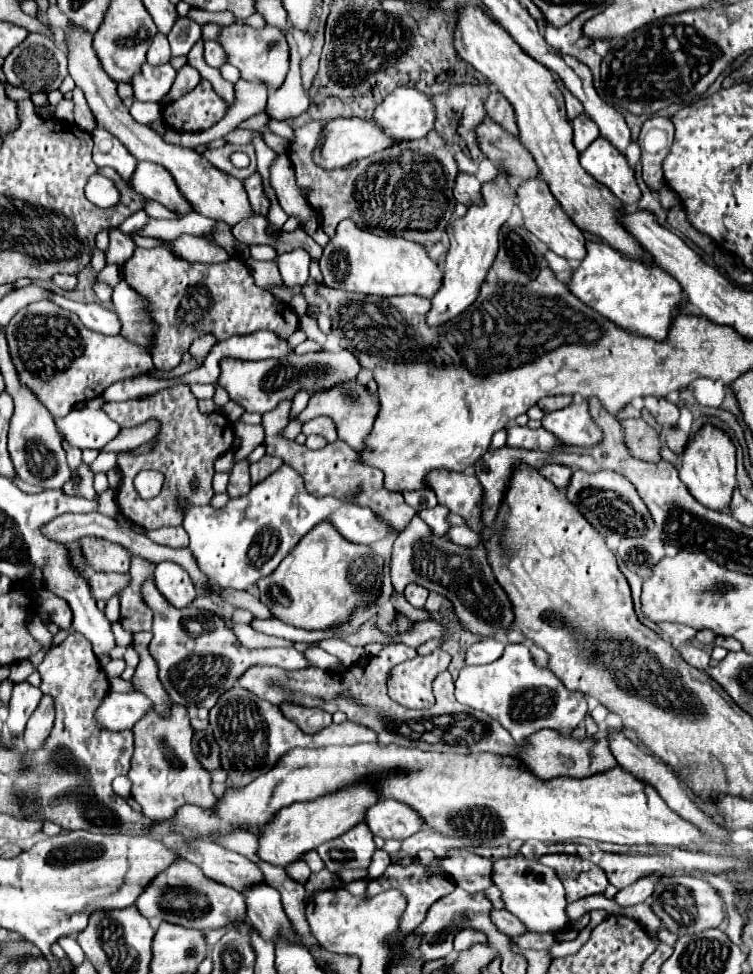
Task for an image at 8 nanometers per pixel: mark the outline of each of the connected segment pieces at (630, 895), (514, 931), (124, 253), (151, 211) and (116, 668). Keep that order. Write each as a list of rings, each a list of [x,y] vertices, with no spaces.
[[[653,873],[653,875],[641,877],[635,885],[629,885],[629,887],[621,889],[621,891],[615,895],[615,901],[617,901],[621,907],[649,901],[651,895],[653,895],[653,889],[655,889],[655,885],[659,883],[661,877],[663,877],[661,873]]]
[[[493,909],[491,911],[491,919],[493,919],[495,927],[501,933],[505,933],[507,937],[519,937],[519,935],[523,935],[527,931],[527,927],[515,915],[511,915],[509,911],[497,911],[497,909]]]
[[[119,229],[109,231],[109,247],[105,251],[105,263],[123,265],[135,251],[135,241],[131,233],[123,233]]]
[[[143,197],[143,201],[145,201],[145,213],[149,215],[149,217],[175,217],[175,213],[171,213],[171,211],[167,211],[161,203],[157,203],[157,201],[153,201],[153,199],[149,199],[149,197]]]
[[[111,659],[105,667],[103,667],[105,675],[111,679],[111,677],[119,677],[123,671],[125,671],[125,659]]]

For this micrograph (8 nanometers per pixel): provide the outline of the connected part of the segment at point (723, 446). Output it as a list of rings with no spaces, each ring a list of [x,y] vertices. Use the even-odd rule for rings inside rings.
[[[705,423],[697,433],[691,435],[687,447],[681,455],[681,471],[679,477],[687,485],[689,493],[705,507],[723,511],[729,507],[731,493],[735,489],[735,445],[729,435],[717,429],[711,423]]]

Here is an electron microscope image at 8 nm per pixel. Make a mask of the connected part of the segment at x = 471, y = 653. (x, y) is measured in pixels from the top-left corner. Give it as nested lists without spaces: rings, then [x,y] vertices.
[[[487,637],[487,639],[475,643],[475,645],[471,645],[471,647],[467,649],[467,659],[465,659],[465,663],[467,663],[467,665],[493,663],[495,659],[501,657],[503,649],[505,649],[505,645],[503,645],[499,639]]]

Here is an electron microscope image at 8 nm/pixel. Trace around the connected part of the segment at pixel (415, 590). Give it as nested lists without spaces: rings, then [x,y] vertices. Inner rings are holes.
[[[411,583],[409,587],[405,587],[405,599],[413,605],[413,607],[425,607],[425,601],[427,601],[427,595],[429,591]]]

